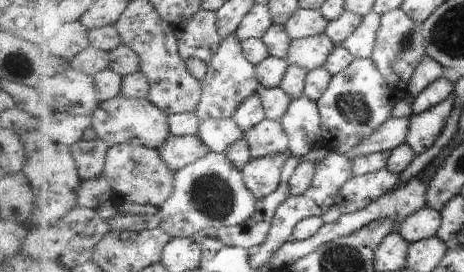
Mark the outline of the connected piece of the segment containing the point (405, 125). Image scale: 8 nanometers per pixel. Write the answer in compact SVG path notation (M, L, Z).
M391 117L383 127L373 133L373 137L363 142L348 157L353 160L361 153L375 153L375 151L394 151L409 141L409 133L413 127L413 117Z

